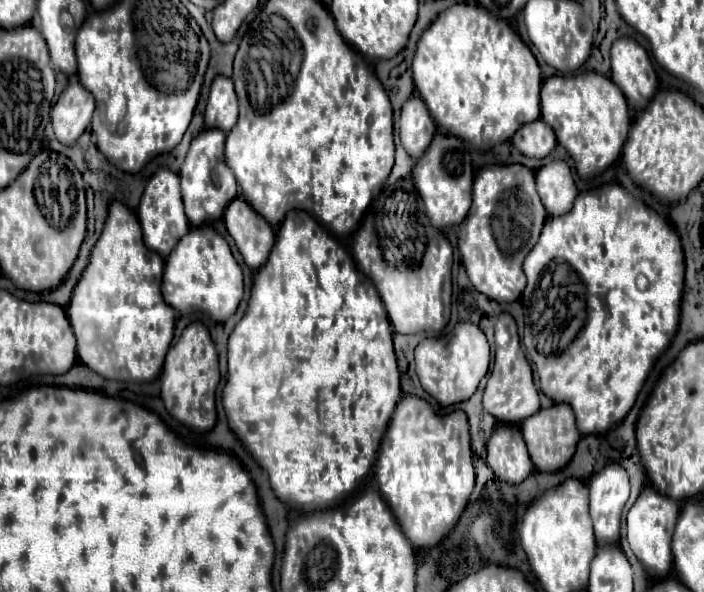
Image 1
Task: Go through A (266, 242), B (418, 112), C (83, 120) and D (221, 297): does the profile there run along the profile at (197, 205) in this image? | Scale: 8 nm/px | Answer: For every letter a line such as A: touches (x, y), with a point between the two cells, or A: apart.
A: touches (228, 204)
B: apart
C: apart
D: touches (201, 225)

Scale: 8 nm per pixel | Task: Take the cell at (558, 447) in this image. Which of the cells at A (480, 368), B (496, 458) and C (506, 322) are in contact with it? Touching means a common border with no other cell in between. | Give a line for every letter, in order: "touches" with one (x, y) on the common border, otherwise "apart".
A: apart
B: touches (526, 447)
C: touches (530, 415)

